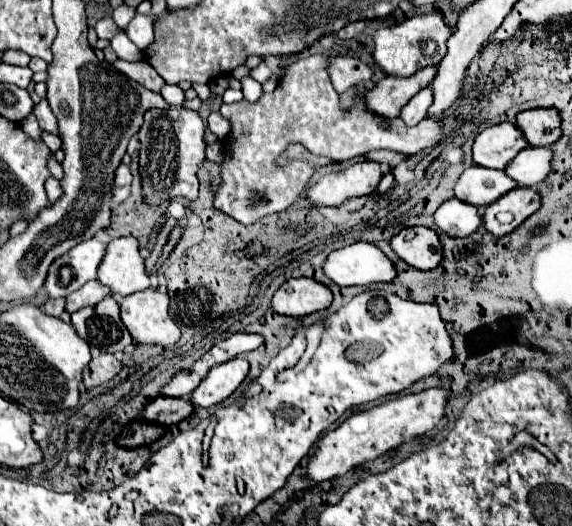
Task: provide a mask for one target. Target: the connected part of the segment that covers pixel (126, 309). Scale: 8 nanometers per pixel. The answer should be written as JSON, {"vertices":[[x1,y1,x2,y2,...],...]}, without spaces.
{"vertices":[[150,287,122,299,122,321,136,343,168,347,180,339,180,329,168,315,168,303,170,299,164,287]]}

